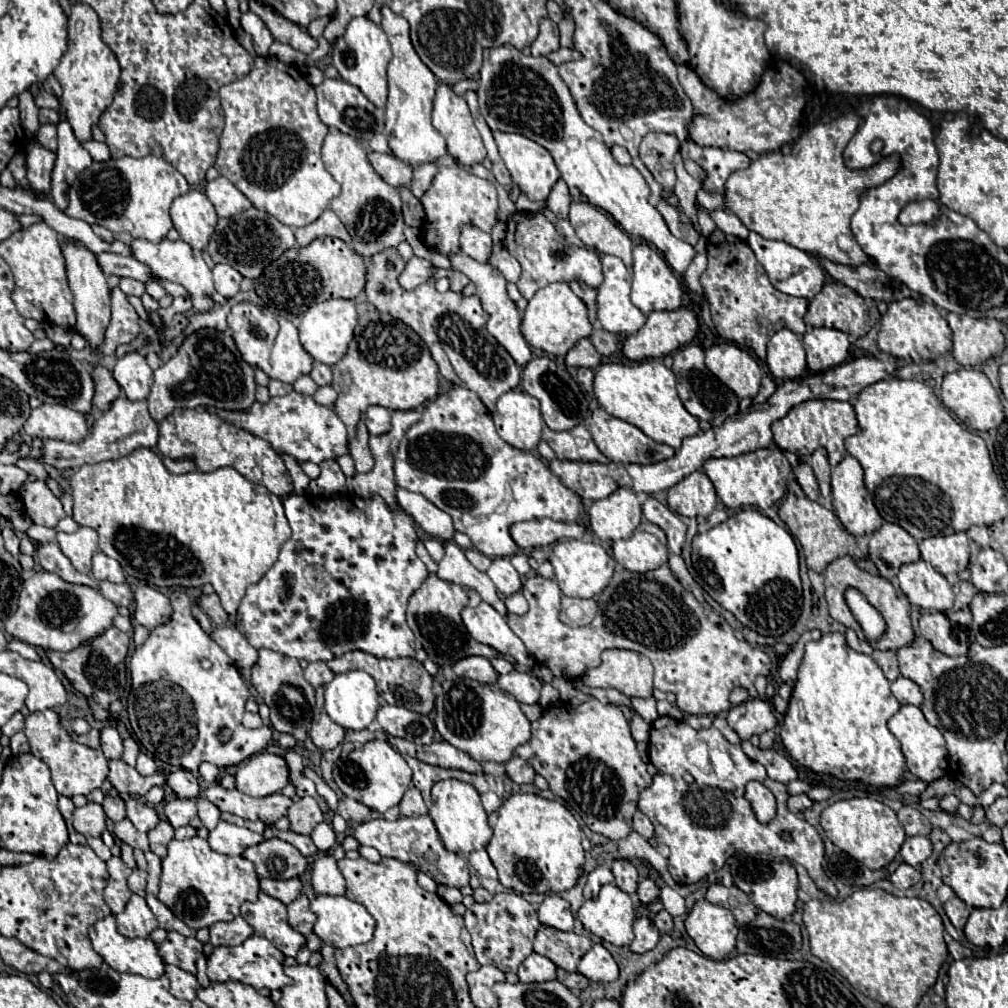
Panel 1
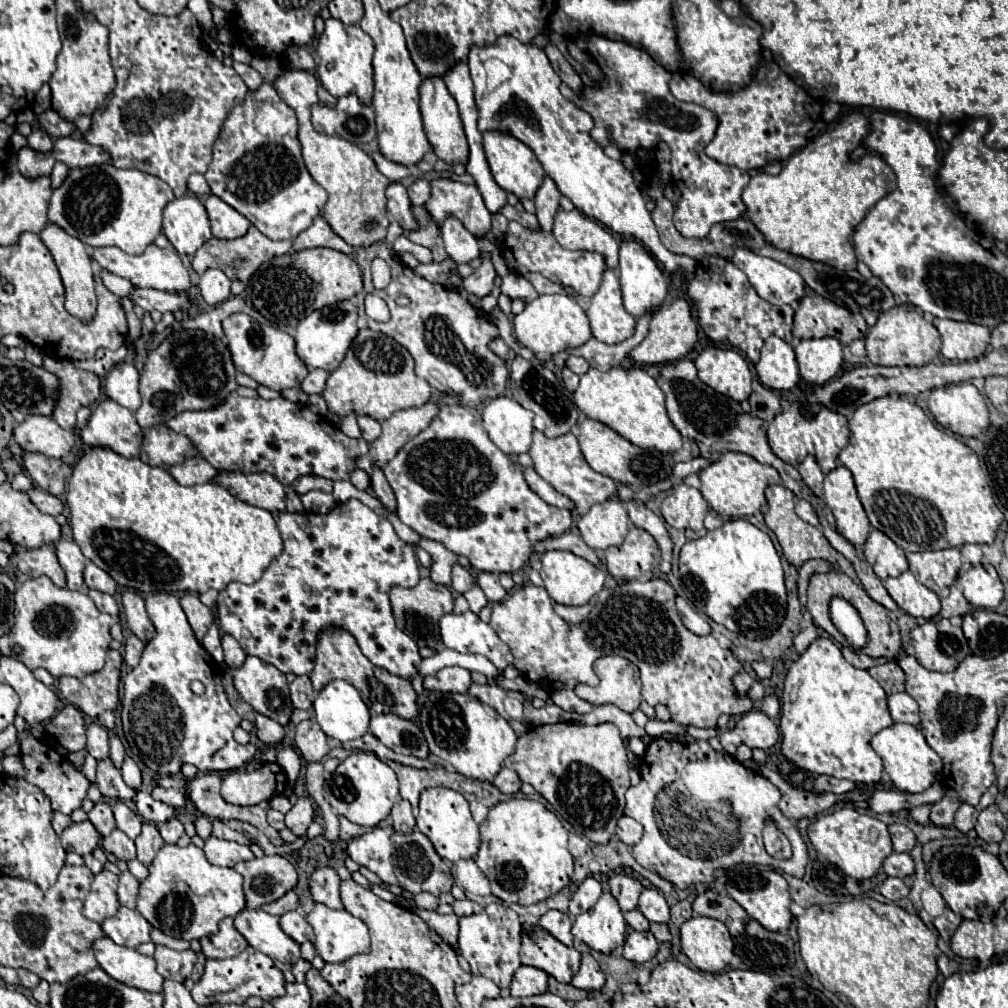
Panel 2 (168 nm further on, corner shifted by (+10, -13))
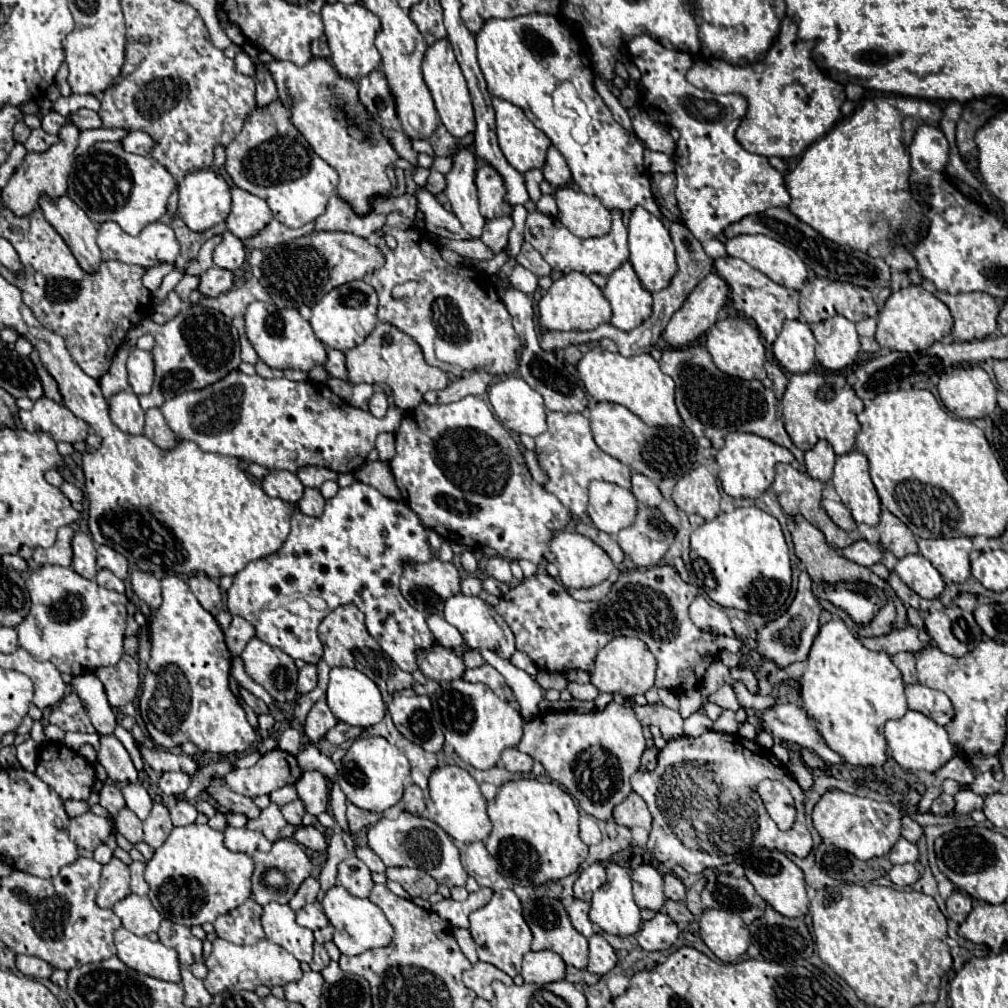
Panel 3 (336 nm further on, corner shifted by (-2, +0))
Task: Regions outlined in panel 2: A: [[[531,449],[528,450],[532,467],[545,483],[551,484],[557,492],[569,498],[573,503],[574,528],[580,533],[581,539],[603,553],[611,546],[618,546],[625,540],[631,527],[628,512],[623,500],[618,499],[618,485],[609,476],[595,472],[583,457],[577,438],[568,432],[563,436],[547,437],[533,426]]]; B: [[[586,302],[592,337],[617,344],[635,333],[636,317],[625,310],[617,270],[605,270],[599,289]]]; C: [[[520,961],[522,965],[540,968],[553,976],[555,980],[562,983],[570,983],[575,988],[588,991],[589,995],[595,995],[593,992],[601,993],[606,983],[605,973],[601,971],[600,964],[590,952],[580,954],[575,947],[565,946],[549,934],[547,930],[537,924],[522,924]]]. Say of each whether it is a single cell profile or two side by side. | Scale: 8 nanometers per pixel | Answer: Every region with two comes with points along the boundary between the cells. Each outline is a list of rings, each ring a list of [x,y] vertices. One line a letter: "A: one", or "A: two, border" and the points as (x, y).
A: two, border (617, 499), (605, 499), (595, 503), (576, 519)
B: one
C: two, border (580, 954), (578, 969), (572, 976), (570, 983)

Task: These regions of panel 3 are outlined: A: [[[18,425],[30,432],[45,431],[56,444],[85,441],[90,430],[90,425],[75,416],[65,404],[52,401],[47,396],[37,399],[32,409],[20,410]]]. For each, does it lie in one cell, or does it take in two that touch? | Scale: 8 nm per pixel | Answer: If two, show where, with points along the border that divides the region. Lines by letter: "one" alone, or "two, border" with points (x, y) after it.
A: one

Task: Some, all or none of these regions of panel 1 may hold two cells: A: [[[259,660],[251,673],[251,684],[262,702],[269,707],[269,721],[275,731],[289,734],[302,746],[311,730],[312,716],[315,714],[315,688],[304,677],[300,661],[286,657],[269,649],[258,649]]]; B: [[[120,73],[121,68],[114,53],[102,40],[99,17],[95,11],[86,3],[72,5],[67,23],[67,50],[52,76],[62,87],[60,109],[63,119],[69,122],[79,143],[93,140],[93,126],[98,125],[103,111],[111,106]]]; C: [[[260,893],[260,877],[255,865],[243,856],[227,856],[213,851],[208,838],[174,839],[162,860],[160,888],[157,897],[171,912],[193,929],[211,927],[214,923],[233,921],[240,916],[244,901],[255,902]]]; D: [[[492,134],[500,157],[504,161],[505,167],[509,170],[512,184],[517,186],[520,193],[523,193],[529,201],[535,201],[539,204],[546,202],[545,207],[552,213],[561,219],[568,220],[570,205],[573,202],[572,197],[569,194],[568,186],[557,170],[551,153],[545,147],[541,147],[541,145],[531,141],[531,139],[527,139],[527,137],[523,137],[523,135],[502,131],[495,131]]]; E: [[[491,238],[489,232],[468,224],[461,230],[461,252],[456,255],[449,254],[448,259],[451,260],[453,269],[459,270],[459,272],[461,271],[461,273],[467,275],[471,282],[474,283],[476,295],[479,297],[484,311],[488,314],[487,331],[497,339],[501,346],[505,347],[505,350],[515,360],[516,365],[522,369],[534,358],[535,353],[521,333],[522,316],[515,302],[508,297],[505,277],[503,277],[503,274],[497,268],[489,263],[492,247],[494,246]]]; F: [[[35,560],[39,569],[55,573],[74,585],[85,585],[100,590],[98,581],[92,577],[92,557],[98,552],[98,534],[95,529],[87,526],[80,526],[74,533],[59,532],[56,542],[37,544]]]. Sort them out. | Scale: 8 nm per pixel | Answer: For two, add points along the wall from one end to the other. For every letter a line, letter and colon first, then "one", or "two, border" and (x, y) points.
A: one
B: one
C: one
D: two, border (560, 177), (552, 186), (546, 202)
E: two, border (461, 252), (478, 262), (488, 262)
F: two, border (56, 541), (62, 554), (78, 570), (91, 574)

